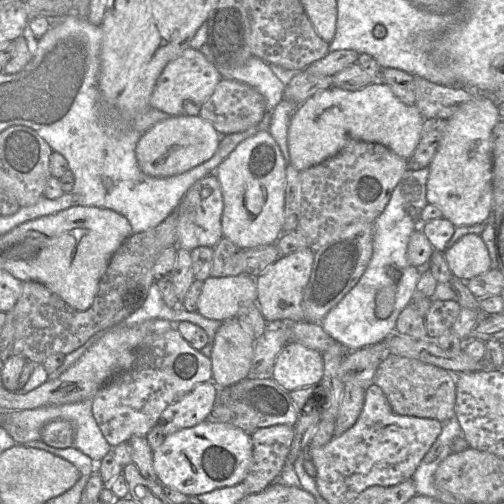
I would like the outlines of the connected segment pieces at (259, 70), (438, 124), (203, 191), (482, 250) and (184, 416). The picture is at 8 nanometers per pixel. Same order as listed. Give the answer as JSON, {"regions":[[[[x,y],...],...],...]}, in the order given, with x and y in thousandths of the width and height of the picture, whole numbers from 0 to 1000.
{"regions":[[[[411,85],[403,87],[399,97],[442,157],[484,165],[514,183],[526,196],[530,222],[540,222],[560,200],[565,169],[542,145],[534,125],[516,115],[498,113],[474,133],[442,131],[429,123]]],[[[841,236],[831,284],[808,319],[810,337],[833,337],[853,327],[885,252],[887,236]]],[[[427,343],[389,359],[367,383],[351,409],[351,480],[353,494],[381,498],[391,490],[425,492],[440,474],[438,433],[442,389],[437,363]]],[[[925,464],[891,496],[881,512],[897,544],[919,558],[962,544],[974,534],[968,494],[952,466]]],[[[421,754],[397,760],[337,802],[317,823],[312,843],[327,865],[385,847],[415,829],[427,790],[429,762]]]]}

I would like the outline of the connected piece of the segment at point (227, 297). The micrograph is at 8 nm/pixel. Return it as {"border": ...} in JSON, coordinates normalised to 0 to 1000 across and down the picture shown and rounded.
{"border":[[[470,548],[415,550],[403,560],[391,617],[403,629],[446,637],[468,631],[478,609],[510,599],[506,552]]]}

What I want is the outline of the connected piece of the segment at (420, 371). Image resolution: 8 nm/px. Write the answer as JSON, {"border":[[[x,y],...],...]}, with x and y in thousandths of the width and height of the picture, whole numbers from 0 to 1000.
{"border":[[[770,700],[752,722],[740,760],[760,776],[782,819],[885,837],[903,827],[901,746],[899,740],[867,726]]]}

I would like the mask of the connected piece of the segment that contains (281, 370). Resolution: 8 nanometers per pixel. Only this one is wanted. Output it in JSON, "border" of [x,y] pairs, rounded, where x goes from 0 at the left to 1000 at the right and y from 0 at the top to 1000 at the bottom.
{"border":[[[571,679],[550,704],[540,750],[569,778],[631,764],[643,740],[639,702],[587,679]]]}

